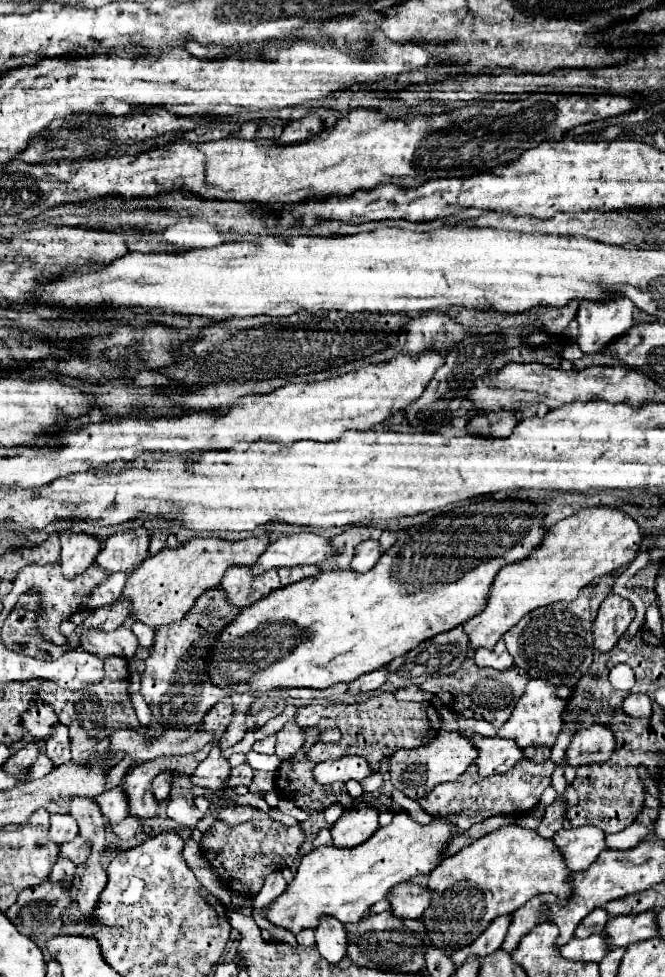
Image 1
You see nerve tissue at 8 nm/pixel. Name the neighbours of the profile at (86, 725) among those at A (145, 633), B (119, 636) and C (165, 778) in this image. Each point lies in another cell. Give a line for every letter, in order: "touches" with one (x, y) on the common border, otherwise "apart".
A: apart
B: touches (117, 655)
C: apart

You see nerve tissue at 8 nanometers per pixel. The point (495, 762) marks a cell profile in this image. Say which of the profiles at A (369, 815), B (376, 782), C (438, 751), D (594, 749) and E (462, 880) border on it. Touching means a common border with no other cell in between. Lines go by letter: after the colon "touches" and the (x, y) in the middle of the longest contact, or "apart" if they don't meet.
A: apart
B: apart
C: touches (477, 751)
D: apart
E: apart

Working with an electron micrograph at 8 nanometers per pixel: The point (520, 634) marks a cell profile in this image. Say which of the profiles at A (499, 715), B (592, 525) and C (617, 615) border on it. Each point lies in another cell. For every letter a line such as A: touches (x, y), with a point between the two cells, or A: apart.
A: touches (525, 670)
B: touches (545, 605)
C: touches (593, 637)

